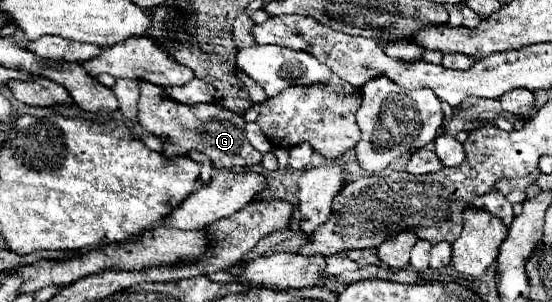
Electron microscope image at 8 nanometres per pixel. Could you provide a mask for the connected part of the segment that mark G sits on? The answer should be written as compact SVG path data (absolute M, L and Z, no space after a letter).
M139 81L139 87L139 125L151 135L165 139L163 155L167 159L187 155L189 151L201 151L217 169L239 169L261 163L263 155L251 147L249 139L245 137L245 121L237 113L215 103L181 105L177 101L165 99L161 87L147 81Z

